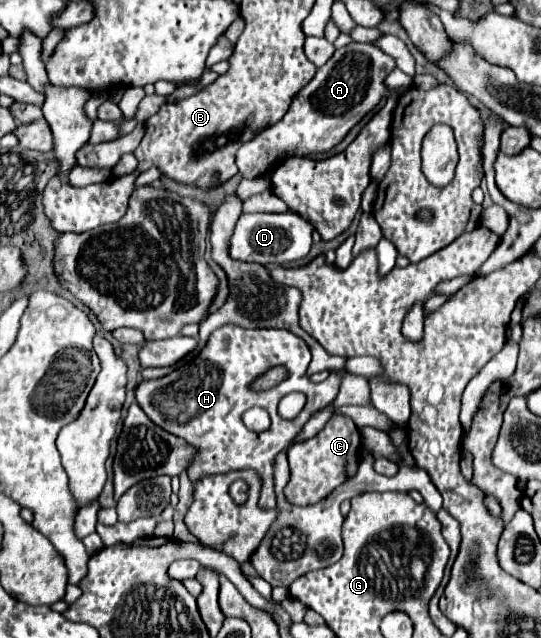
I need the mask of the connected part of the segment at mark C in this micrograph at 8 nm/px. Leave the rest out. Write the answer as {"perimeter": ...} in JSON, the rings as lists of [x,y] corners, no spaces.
{"perimeter":[[[335,413],[325,429],[321,429],[315,437],[305,439],[301,443],[293,443],[287,451],[291,477],[283,489],[285,499],[291,505],[313,505],[325,499],[333,489],[355,477],[359,463],[363,457],[363,437],[359,427],[345,415]]]}

